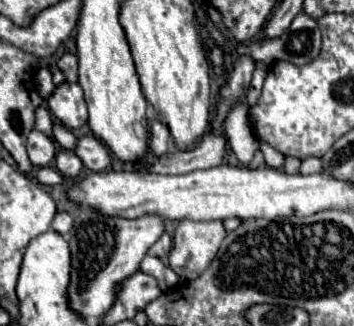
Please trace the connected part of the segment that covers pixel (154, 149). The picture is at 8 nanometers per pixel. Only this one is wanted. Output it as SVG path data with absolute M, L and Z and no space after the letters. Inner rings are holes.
M153 121L153 125L151 125L151 141L149 141L151 153L153 153L155 157L165 155L167 149L169 149L169 141L171 141L169 129L167 129L161 121Z

